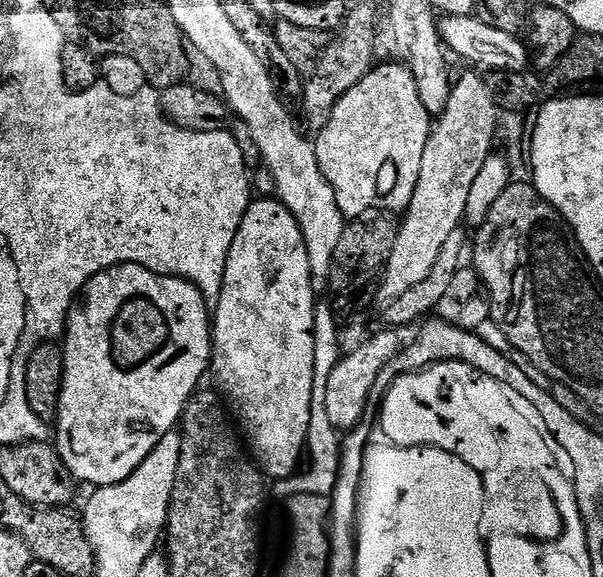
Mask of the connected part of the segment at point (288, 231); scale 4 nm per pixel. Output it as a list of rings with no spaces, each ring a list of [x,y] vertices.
[[[253,199],[242,218],[242,226],[238,226],[234,246],[230,246],[222,294],[214,304],[210,372],[211,375],[216,375],[215,387],[219,395],[229,405],[232,403],[236,407],[236,412],[244,423],[243,435],[246,440],[248,435],[247,443],[250,445],[251,455],[261,473],[273,481],[278,481],[289,480],[291,476],[297,475],[306,456],[314,390],[312,331],[316,328],[318,297],[312,289],[314,277],[310,270],[310,258],[306,254],[306,242],[302,238],[300,223],[279,199],[271,199]]]

